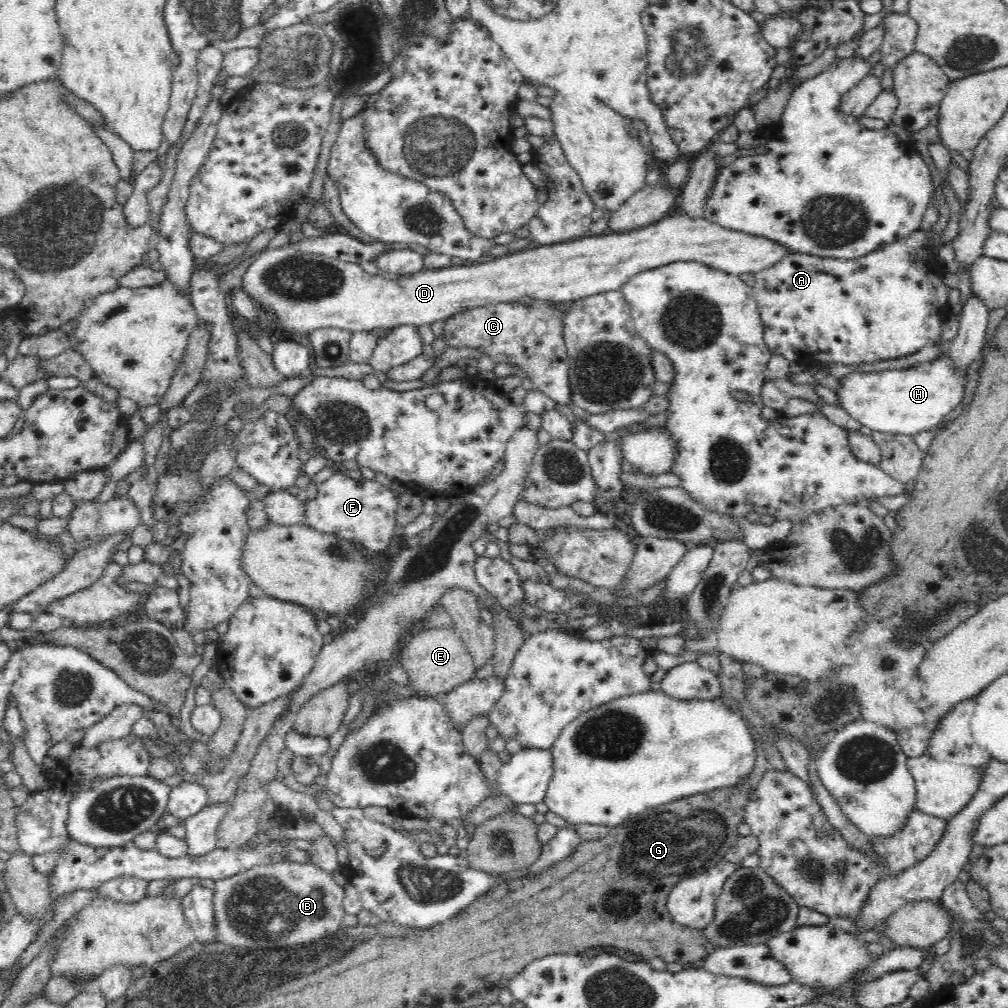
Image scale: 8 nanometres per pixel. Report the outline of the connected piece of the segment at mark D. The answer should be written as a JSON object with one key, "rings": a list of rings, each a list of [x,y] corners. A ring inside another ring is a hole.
{"rings":[[[675,211],[674,213],[671,213],[670,216],[663,218],[662,220],[658,220],[656,223],[646,225],[641,229],[634,229],[633,231],[626,231],[624,233],[607,232],[600,235],[592,234],[590,237],[581,237],[580,239],[565,241],[564,243],[542,245],[537,248],[524,248],[523,250],[517,252],[512,251],[510,254],[505,254],[503,257],[485,259],[474,264],[465,263],[463,265],[458,265],[458,268],[454,268],[454,266],[452,266],[452,268],[441,269],[425,268],[424,270],[420,270],[412,275],[399,276],[393,280],[387,280],[382,277],[381,274],[369,274],[366,270],[364,270],[364,268],[360,267],[358,263],[346,262],[330,258],[329,256],[320,256],[318,254],[312,254],[311,252],[302,252],[301,250],[297,250],[296,248],[292,248],[287,245],[278,248],[268,248],[267,250],[260,251],[257,255],[250,259],[249,266],[246,268],[244,276],[242,276],[242,289],[244,289],[244,291],[252,297],[252,299],[258,301],[258,303],[260,303],[266,311],[276,314],[276,316],[278,316],[278,320],[280,320],[280,324],[284,324],[284,328],[286,328],[286,330],[292,330],[292,332],[302,332],[302,334],[304,334],[304,332],[312,333],[314,330],[322,328],[326,328],[328,330],[338,328],[340,330],[356,333],[373,331],[376,328],[391,329],[392,327],[400,325],[416,325],[419,327],[425,324],[432,324],[438,320],[447,321],[450,319],[450,316],[454,316],[454,314],[458,314],[458,312],[464,312],[464,310],[472,310],[472,308],[486,306],[486,304],[498,304],[500,302],[520,300],[523,296],[530,296],[530,298],[534,298],[535,300],[553,300],[553,302],[556,303],[564,303],[568,300],[574,301],[586,296],[594,296],[602,292],[620,290],[622,285],[626,284],[626,281],[630,277],[636,276],[638,272],[644,272],[646,269],[658,268],[662,265],[672,264],[673,262],[678,261],[694,261],[707,264],[709,267],[718,268],[718,270],[722,270],[728,274],[740,275],[748,274],[748,272],[756,274],[756,272],[760,272],[762,270],[766,270],[766,268],[770,268],[770,266],[774,266],[774,264],[776,264],[779,260],[786,258],[786,256],[790,256],[792,253],[793,251],[786,249],[786,247],[782,247],[782,244],[772,239],[767,239],[766,237],[758,235],[746,234],[740,231],[730,231],[727,228],[722,228],[719,224],[714,224],[713,222],[706,220],[705,218],[693,218],[685,213]]]}

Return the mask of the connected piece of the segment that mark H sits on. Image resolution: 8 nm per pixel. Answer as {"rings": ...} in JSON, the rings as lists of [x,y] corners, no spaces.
{"rings":[[[947,353],[933,362],[922,362],[904,370],[854,371],[844,379],[836,394],[840,407],[854,420],[872,431],[908,436],[938,427],[944,417],[962,403],[967,384],[966,373],[955,368]]]}

